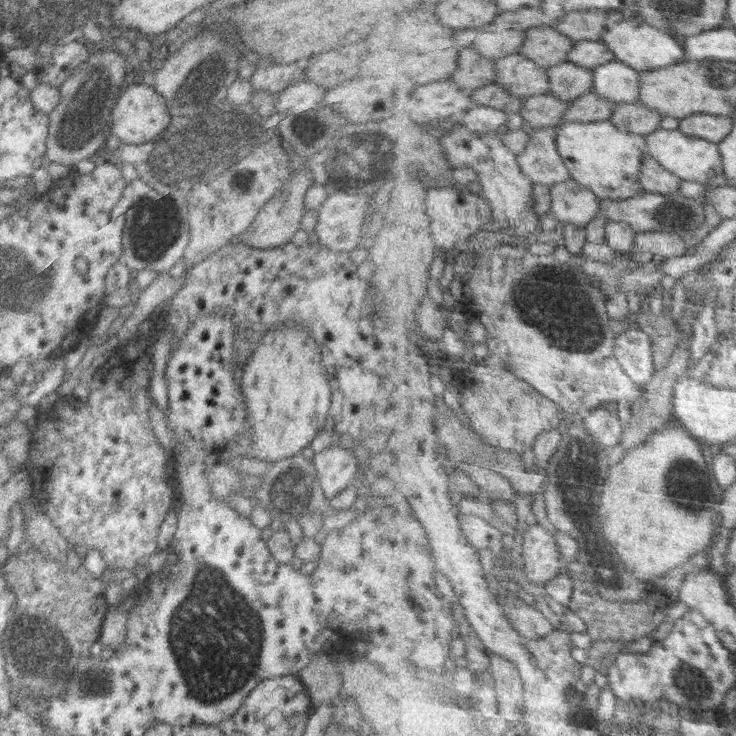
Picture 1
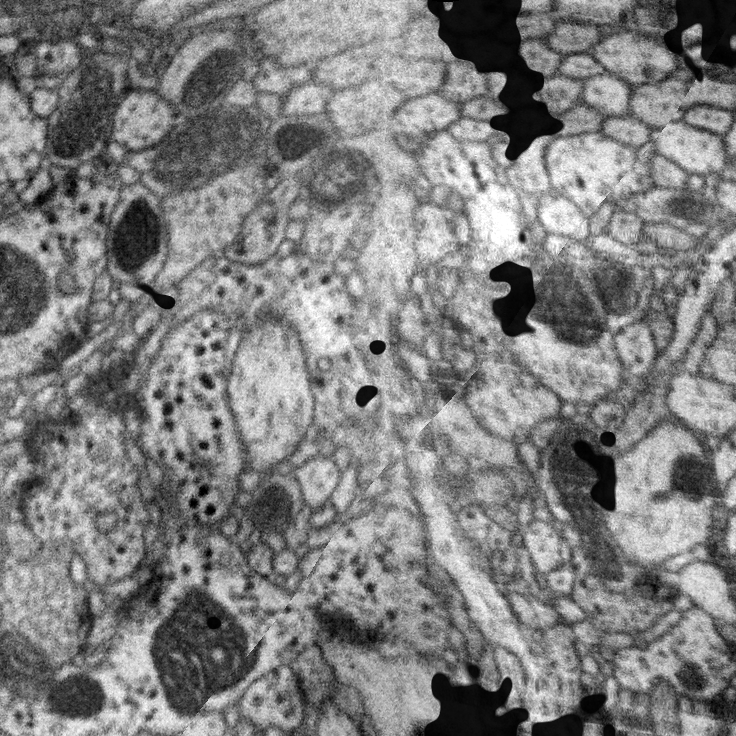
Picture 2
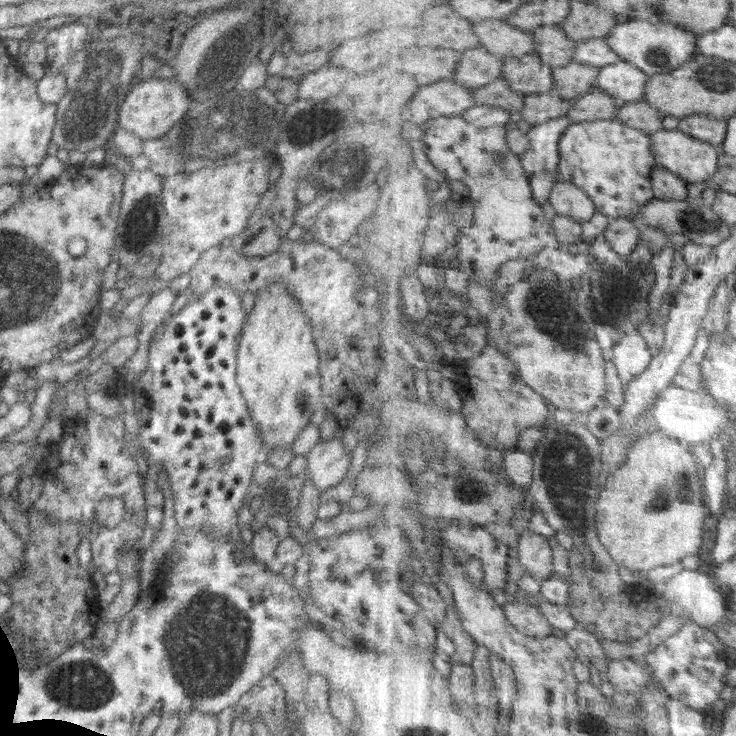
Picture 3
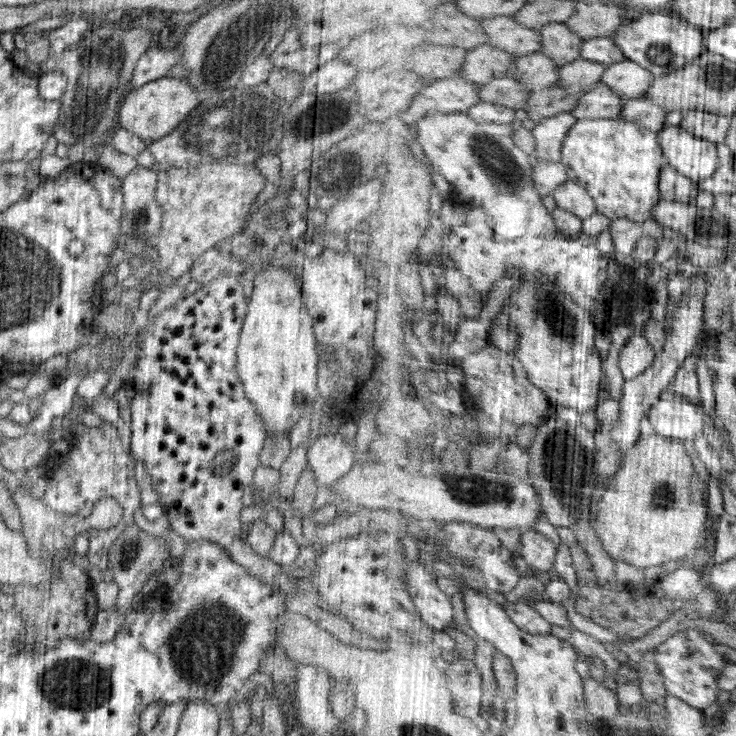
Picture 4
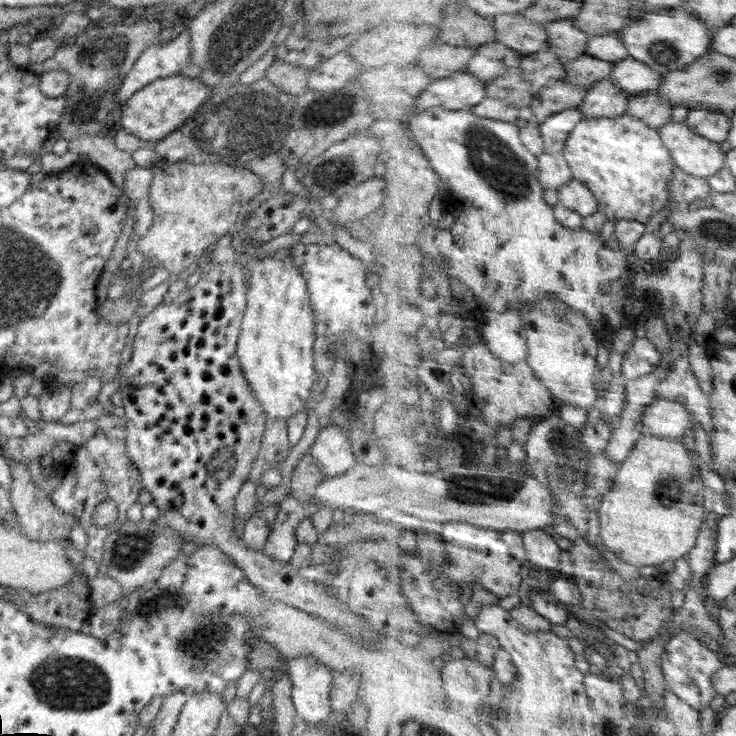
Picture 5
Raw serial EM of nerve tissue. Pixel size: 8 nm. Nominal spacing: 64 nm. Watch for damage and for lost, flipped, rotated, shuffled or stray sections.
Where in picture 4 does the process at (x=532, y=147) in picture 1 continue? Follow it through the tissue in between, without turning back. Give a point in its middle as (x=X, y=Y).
(x=552, y=133)

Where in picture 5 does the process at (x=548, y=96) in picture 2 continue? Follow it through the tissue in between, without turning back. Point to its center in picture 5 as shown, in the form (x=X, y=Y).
(x=583, y=75)

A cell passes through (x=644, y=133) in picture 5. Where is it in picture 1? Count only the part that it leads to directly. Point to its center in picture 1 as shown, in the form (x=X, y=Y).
(x=602, y=155)

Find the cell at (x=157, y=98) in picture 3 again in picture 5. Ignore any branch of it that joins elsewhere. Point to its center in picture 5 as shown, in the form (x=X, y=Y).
(x=157, y=110)

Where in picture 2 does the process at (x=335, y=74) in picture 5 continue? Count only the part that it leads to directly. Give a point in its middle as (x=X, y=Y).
(x=312, y=99)

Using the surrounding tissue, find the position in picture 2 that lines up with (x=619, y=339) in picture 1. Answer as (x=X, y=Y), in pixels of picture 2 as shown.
(x=619, y=332)

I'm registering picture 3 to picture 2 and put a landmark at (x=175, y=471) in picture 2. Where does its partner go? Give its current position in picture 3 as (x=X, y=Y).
(x=183, y=460)

